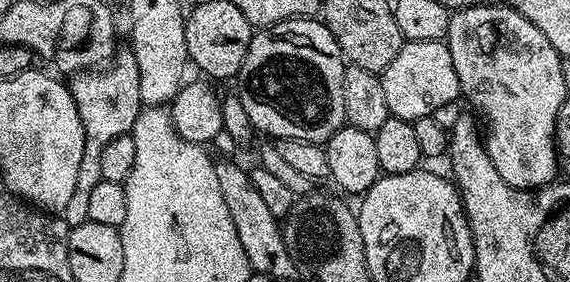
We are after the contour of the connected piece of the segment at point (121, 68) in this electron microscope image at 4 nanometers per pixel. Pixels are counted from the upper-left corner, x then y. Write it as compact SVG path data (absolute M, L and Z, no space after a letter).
M118 49L113 60L101 69L91 69L73 76L68 86L76 101L76 109L80 109L80 121L84 121L84 157L80 160L80 170L76 177L76 190L68 205L60 212L67 225L75 227L88 220L88 201L95 185L100 185L100 160L108 141L115 137L131 134L138 120L138 114L144 110L140 95L140 76L136 59L129 49Z

